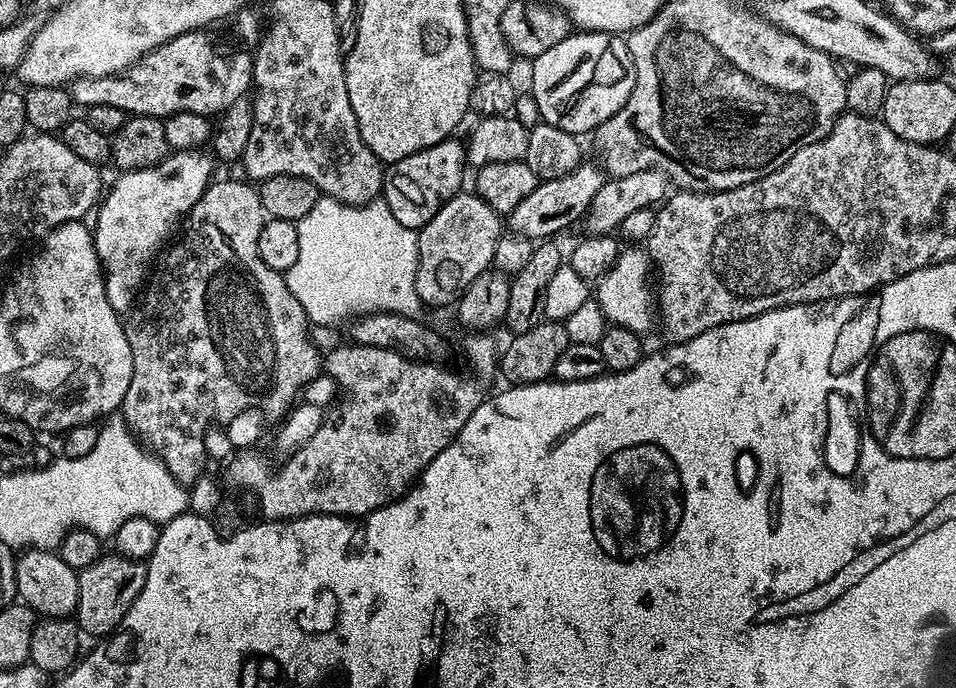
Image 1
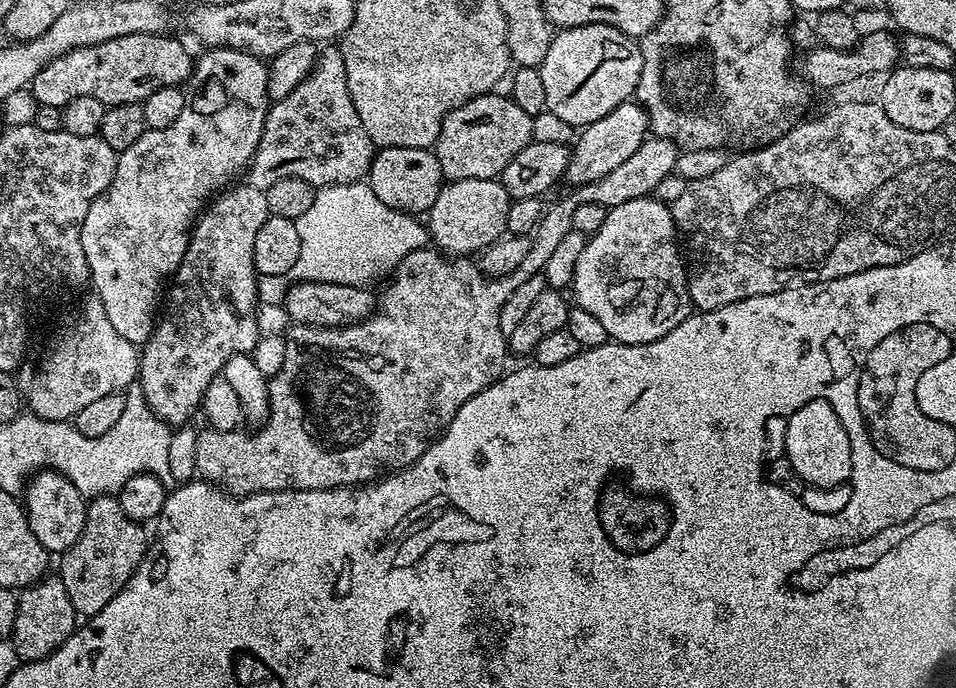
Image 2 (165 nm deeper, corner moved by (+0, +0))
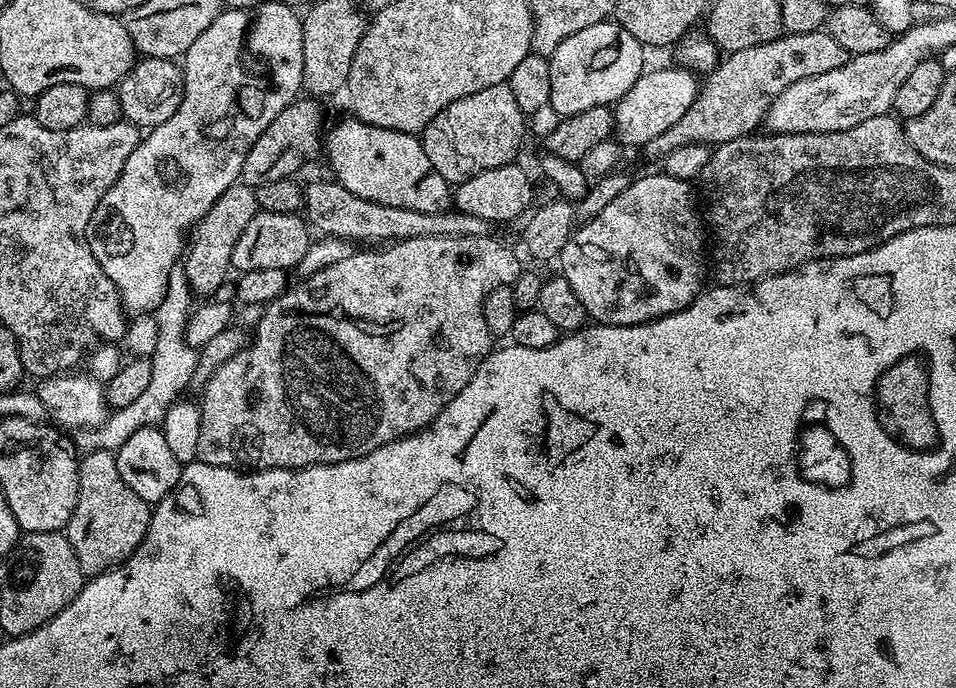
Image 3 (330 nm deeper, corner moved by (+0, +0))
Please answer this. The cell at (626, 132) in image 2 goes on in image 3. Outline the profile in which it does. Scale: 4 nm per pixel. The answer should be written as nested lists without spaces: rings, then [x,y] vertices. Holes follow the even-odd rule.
[[[687,67],[656,68],[645,71],[644,75],[630,86],[630,90],[614,105],[614,132],[621,145],[640,144],[647,146],[662,130],[670,130],[686,110],[696,101],[698,86]]]

